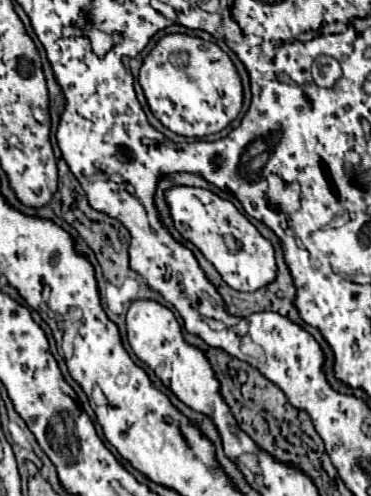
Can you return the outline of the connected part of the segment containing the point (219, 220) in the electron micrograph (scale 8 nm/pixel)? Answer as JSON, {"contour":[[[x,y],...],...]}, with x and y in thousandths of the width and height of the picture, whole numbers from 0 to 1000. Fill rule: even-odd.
{"contour":[[[472,373],[445,385],[445,409],[456,417],[472,462],[493,474],[493,482],[515,486],[563,530],[574,530],[574,538],[617,579],[644,587],[687,587],[741,563],[736,494],[714,478],[704,478],[682,450],[660,433],[650,433],[623,405],[585,397],[558,381]],[[601,470],[633,478],[644,494],[639,510],[623,514],[612,506],[601,490]]]}

